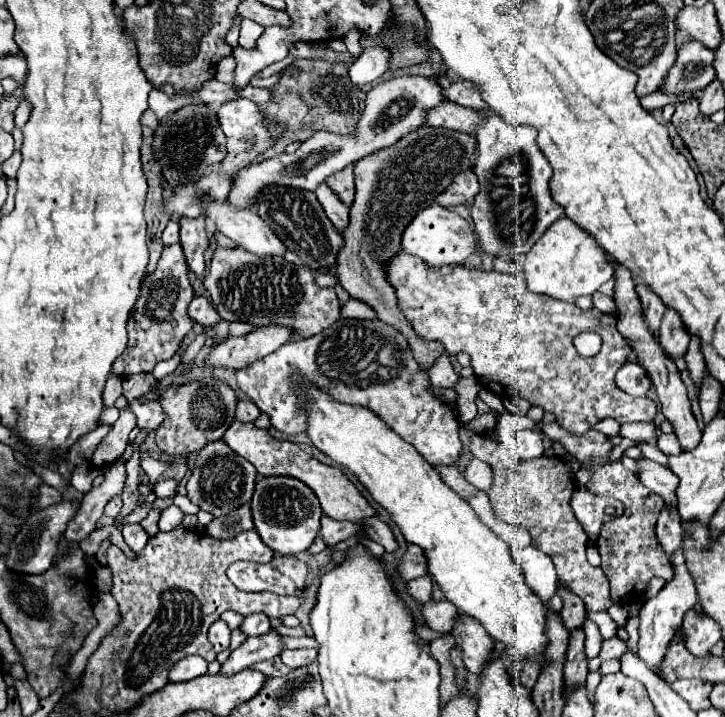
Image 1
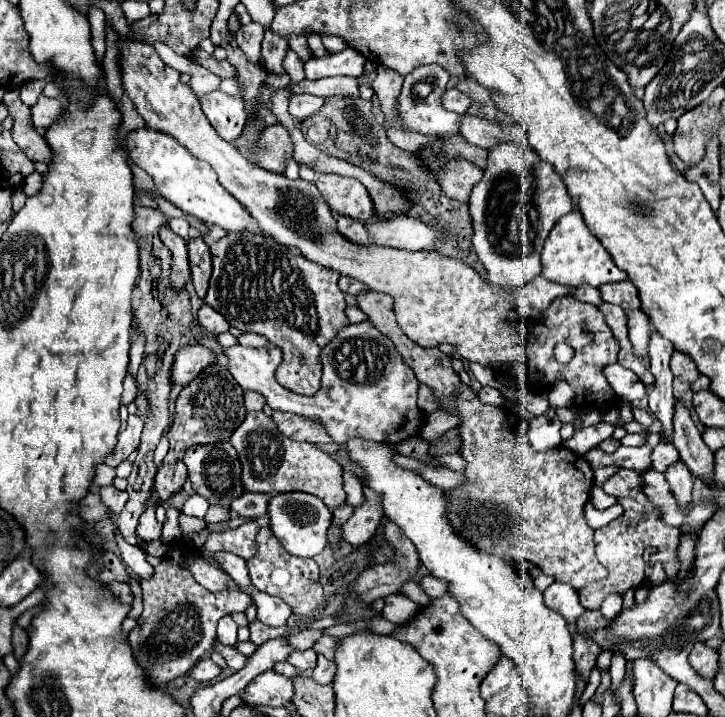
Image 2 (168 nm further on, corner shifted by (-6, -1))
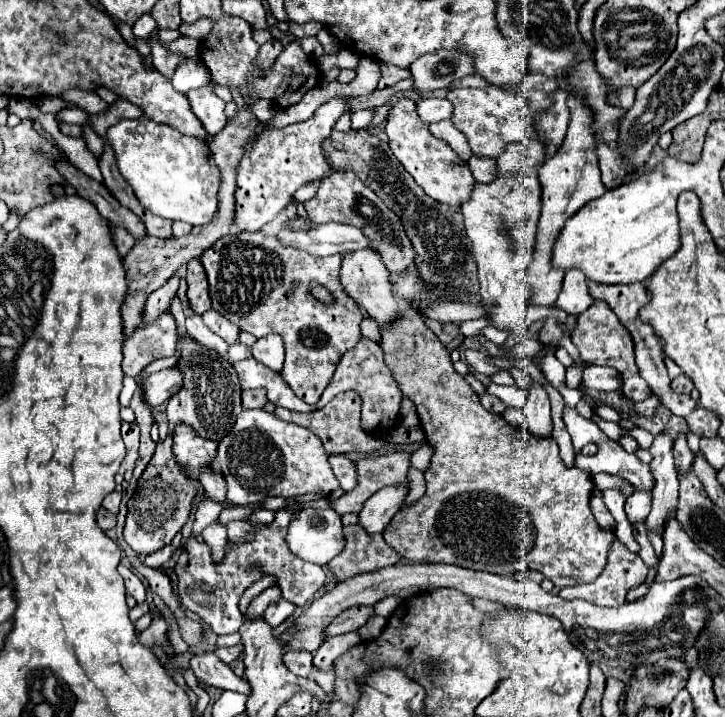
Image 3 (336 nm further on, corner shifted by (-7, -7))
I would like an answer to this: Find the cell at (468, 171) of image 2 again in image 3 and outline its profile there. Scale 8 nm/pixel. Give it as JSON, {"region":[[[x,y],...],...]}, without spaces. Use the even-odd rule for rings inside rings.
{"region":[[[401,98],[389,110],[385,132],[389,136],[389,146],[395,158],[405,166],[405,170],[415,178],[415,182],[425,190],[427,196],[451,206],[459,206],[463,200],[471,196],[475,178],[471,176],[469,166],[445,142],[431,136],[429,124],[417,116],[413,100]]]}

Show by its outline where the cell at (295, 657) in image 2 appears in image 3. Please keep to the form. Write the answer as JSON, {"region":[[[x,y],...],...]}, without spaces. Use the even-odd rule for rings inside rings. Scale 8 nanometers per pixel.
{"region":[[[289,650],[289,652],[283,654],[283,664],[293,674],[303,676],[303,678],[307,678],[311,674],[311,670],[313,670],[313,662],[311,660],[313,660],[313,654],[309,654],[309,652],[293,652],[293,650]]]}

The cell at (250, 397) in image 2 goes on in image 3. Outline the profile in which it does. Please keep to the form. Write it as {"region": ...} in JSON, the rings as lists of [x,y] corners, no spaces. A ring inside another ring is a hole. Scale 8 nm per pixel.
{"region":[[[263,388],[243,390],[241,392],[241,404],[243,404],[243,408],[263,408],[265,402],[267,402],[267,396],[265,396]]]}

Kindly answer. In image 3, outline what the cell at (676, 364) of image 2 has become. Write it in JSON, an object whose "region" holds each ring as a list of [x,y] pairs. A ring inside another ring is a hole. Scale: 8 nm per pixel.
{"region":[[[681,374],[679,378],[675,378],[675,380],[671,382],[671,390],[675,390],[677,394],[689,394],[689,392],[693,390],[693,382],[691,382],[691,378],[687,378],[685,374]]]}

